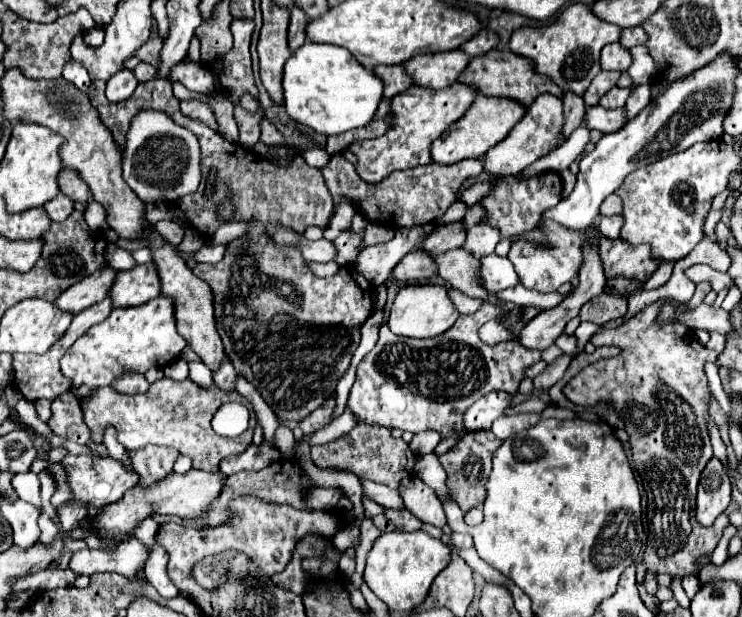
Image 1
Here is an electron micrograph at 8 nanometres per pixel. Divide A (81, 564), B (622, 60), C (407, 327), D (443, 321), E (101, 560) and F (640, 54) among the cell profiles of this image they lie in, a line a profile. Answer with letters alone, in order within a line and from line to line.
A E
B
C D
F

